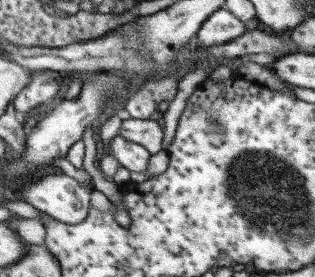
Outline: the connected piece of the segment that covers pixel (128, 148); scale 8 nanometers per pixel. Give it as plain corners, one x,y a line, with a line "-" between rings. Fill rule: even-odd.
120,136
109,142
107,146
111,148
111,153
115,155
122,167
137,173
147,173
149,171
151,151
147,147

